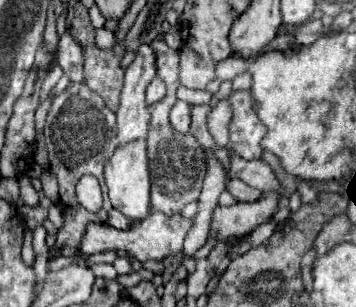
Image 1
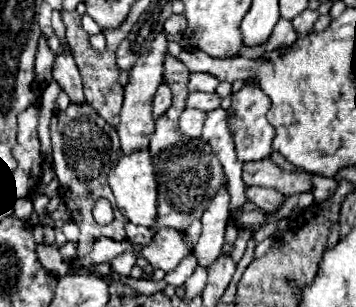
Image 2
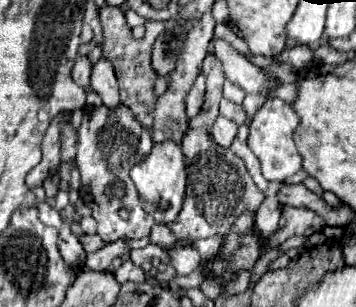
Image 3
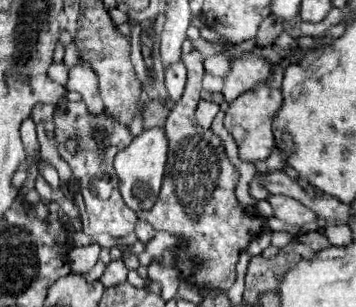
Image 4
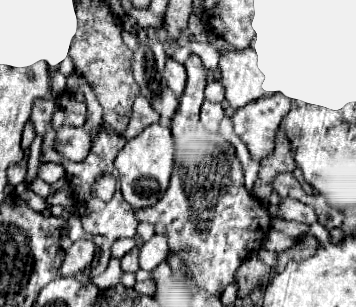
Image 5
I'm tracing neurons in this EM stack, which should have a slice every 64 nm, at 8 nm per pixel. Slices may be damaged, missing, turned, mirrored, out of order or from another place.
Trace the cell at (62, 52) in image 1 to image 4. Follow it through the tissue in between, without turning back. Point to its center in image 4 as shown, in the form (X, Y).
(82, 79)

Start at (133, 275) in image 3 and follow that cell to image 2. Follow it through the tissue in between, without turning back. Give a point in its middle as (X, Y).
(149, 285)

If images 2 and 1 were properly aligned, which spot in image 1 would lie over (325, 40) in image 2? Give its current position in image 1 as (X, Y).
(330, 48)

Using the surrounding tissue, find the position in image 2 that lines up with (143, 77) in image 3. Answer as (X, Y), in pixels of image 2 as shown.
(107, 83)

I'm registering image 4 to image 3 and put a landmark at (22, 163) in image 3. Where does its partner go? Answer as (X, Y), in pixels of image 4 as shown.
(7, 160)

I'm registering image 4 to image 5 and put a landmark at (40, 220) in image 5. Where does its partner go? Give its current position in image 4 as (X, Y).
(45, 222)

